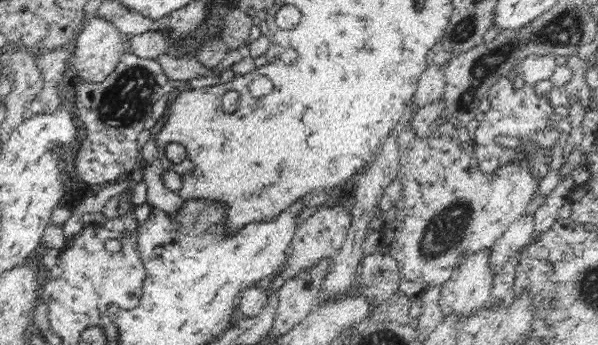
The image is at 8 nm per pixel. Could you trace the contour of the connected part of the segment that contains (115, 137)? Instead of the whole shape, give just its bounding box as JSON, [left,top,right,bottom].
[73,52,179,185]

